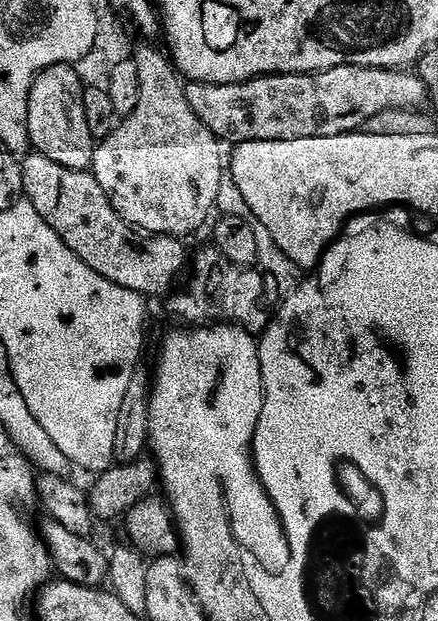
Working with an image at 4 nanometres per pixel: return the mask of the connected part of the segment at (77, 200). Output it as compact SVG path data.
M30 153L22 159L22 190L25 202L34 206L36 213L44 217L48 226L62 238L64 245L68 245L68 249L72 249L72 253L76 253L76 257L80 257L80 261L88 265L88 269L100 273L100 277L124 289L132 289L144 297L162 294L165 296L171 290L169 287L177 281L178 274L181 271L183 274L187 270L188 251L186 255L186 247L182 244L185 242L172 235L153 236L143 233L124 222L108 201L104 189L100 189L100 181L96 181L96 177L90 171L64 169L64 165L56 165L56 161L48 161L48 157Z

